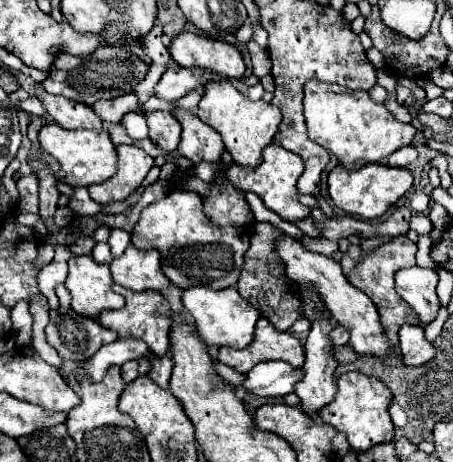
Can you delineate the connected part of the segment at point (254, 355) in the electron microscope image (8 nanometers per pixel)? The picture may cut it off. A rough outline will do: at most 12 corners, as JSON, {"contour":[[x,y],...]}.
{"contour":[[259,318],[245,350],[219,348],[219,362],[247,374],[255,364],[283,360],[303,368],[299,338]]}

